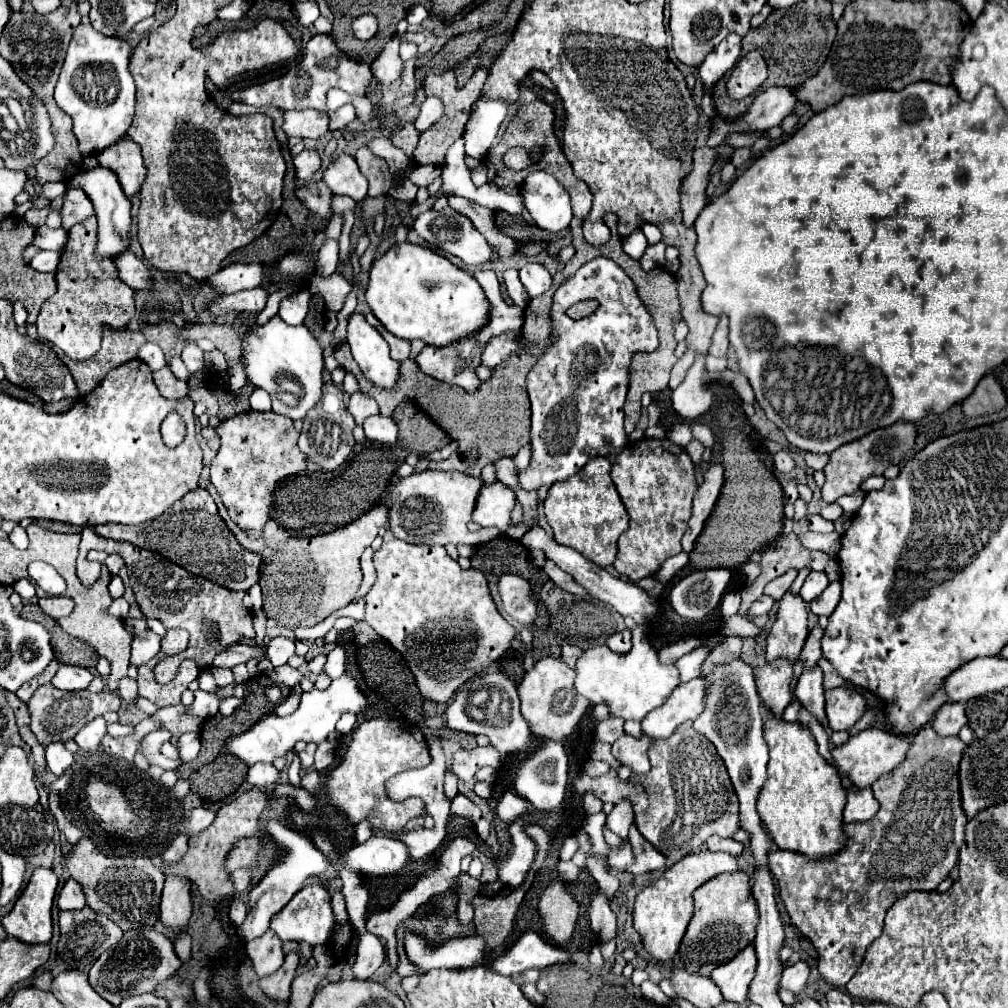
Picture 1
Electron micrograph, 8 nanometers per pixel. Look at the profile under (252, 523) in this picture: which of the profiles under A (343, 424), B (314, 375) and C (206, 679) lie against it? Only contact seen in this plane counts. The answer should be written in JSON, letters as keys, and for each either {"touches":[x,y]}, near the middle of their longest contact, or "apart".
{"A":{"touches":[298,447]},"B":{"touches":[284,415]},"C":"apart"}

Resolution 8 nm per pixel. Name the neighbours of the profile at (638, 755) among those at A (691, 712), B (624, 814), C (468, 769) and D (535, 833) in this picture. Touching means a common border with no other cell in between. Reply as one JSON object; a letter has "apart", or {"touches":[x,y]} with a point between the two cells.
{"A":{"touches":[648,737]},"B":"apart","C":"apart","D":"apart"}

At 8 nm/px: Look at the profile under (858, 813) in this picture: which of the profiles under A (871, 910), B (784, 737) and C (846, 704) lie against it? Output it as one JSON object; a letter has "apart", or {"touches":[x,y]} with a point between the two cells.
{"A":{"touches":[873,816]},"B":{"touches":[844,806]},"C":"apart"}

